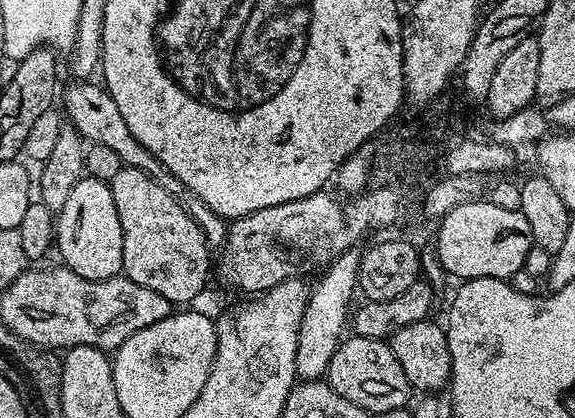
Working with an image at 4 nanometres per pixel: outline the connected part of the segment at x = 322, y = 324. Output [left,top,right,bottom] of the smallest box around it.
[296,243,364,381]

